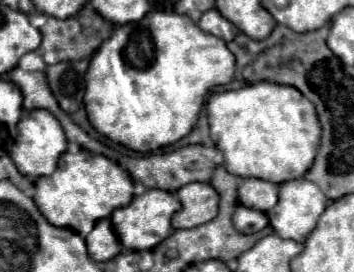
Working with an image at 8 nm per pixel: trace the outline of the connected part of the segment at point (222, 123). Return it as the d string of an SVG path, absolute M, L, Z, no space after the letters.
M259 81L237 91L213 93L207 101L211 139L225 157L225 169L237 177L285 183L303 177L317 155L321 123L315 107L295 87Z

